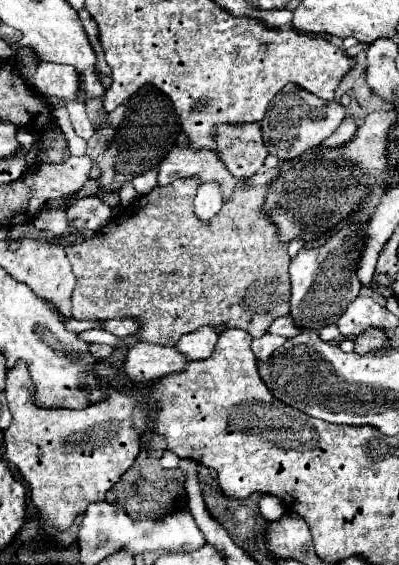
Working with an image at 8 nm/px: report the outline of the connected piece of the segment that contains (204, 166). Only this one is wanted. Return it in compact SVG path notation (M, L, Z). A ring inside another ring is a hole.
M193 146L171 148L171 152L159 164L157 182L159 186L167 186L177 178L189 178L193 174L197 174L201 182L207 182L207 180L223 182L223 196L231 194L231 188L235 188L237 184L235 176L231 176L223 168L221 160L211 150L205 150L205 148L197 150Z

